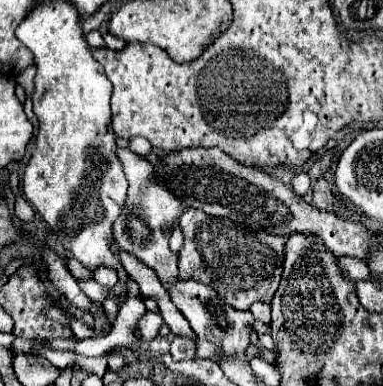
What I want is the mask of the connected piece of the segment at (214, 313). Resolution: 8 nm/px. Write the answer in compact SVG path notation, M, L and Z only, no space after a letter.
M195 279L179 281L173 285L173 291L169 291L171 301L175 307L185 315L189 325L193 327L193 333L197 335L197 357L207 357L215 359L221 351L227 357L243 355L245 349L249 347L249 335L251 335L251 325L255 323L251 311L237 311L225 301L219 299L217 291L209 285L203 285Z

